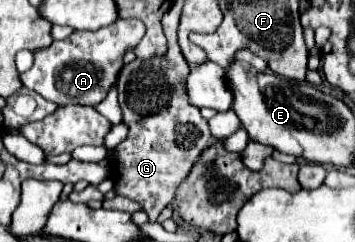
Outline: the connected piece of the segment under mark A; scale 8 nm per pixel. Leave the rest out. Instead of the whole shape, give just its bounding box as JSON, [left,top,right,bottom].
[20,18,144,106]

